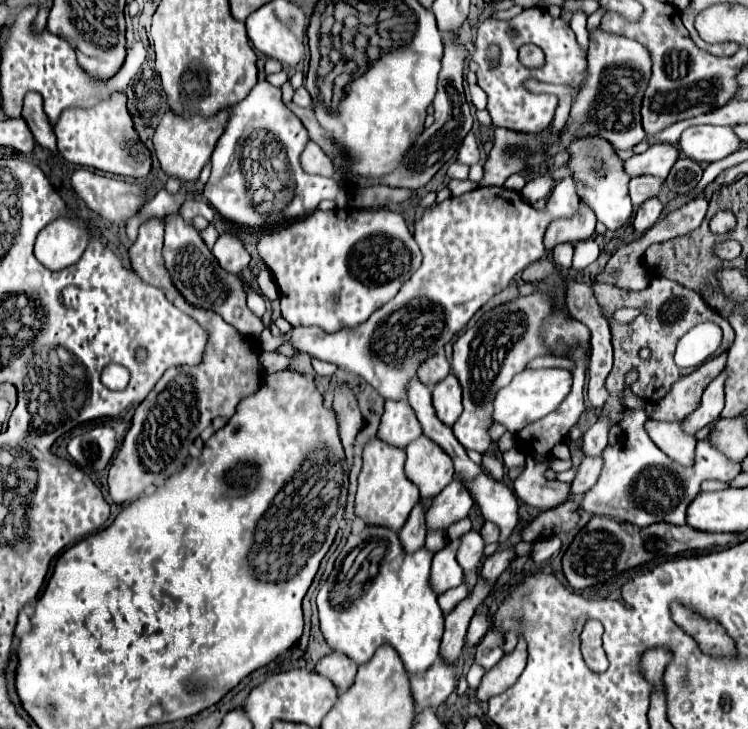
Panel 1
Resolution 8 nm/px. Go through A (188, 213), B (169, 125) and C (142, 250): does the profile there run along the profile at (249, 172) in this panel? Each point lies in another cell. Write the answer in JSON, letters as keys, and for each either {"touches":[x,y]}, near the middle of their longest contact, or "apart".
{"A":{"touches":[209,204]},"B":{"touches":[219,137]},"C":"apart"}

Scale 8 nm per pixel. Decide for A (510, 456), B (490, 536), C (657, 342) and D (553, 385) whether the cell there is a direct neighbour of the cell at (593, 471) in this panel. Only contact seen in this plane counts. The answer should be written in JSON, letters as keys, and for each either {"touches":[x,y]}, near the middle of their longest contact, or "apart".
{"A":"apart","B":"apart","C":"apart","D":"apart"}

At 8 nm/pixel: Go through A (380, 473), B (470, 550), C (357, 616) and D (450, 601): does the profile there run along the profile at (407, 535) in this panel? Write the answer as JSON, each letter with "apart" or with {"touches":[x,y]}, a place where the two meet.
{"A":{"touches":[408,516]},"B":"apart","C":{"touches":[402,546]},"D":"apart"}

